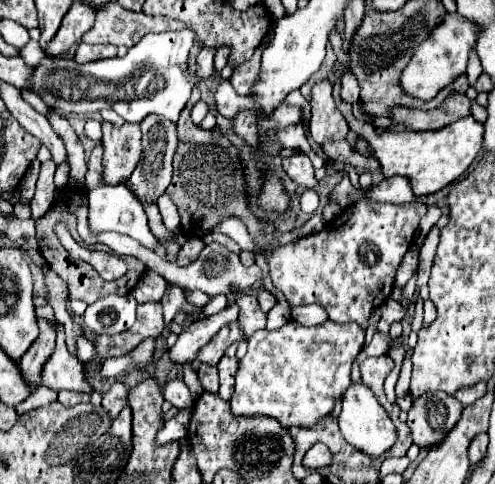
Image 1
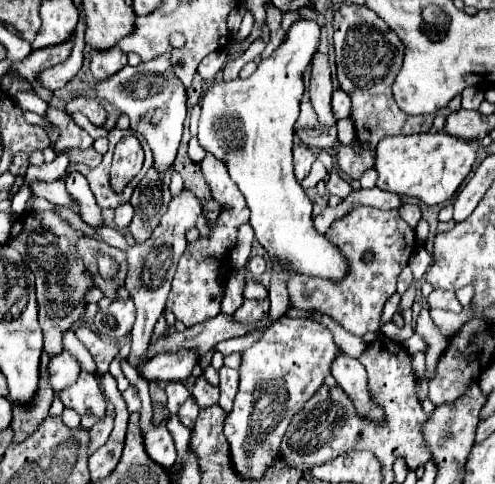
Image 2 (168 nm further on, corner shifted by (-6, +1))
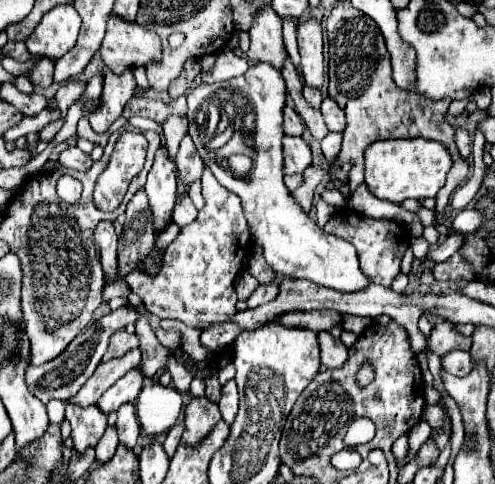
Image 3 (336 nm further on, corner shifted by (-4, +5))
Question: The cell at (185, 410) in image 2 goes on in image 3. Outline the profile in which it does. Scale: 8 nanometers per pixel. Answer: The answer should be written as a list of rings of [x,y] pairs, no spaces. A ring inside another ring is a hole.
[[[180,420],[180,424],[176,424],[170,432],[168,432],[168,436],[166,436],[166,440],[164,440],[164,452],[166,452],[166,456],[168,458],[172,458],[174,456],[174,452],[176,452],[176,448],[178,448],[178,444],[180,444],[180,434],[182,434],[182,420]]]

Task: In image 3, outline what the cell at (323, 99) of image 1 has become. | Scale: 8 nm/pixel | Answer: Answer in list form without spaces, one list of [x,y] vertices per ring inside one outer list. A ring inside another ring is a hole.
[[[314,18],[298,24],[298,52],[304,82],[308,86],[322,86],[324,56],[322,56],[322,28]]]

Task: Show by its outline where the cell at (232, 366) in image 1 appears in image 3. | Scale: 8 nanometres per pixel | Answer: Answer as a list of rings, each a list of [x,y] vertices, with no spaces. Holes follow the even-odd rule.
[[[230,380],[226,382],[226,386],[222,388],[222,398],[220,398],[220,412],[224,422],[230,426],[238,414],[238,390],[236,390],[236,382]]]

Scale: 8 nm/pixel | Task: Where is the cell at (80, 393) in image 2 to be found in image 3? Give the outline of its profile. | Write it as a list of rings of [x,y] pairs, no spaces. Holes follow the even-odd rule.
[[[66,406],[66,420],[70,422],[72,442],[78,454],[84,454],[88,448],[96,448],[106,430],[106,418],[96,410],[96,406],[88,406],[88,410]]]

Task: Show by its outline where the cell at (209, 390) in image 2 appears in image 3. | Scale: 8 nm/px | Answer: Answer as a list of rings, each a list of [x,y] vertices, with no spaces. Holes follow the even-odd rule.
[[[192,398],[188,408],[184,410],[184,434],[180,444],[188,448],[198,448],[220,420],[222,414],[218,410],[218,404],[212,404],[208,398]]]

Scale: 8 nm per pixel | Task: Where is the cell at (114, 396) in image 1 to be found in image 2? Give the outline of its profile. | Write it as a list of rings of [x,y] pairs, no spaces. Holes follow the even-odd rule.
[[[106,414],[100,422],[96,422],[92,428],[90,428],[90,438],[92,438],[92,444],[90,444],[90,450],[88,454],[92,454],[94,450],[98,450],[110,436],[112,432],[112,424],[114,424],[114,418],[110,414]]]

